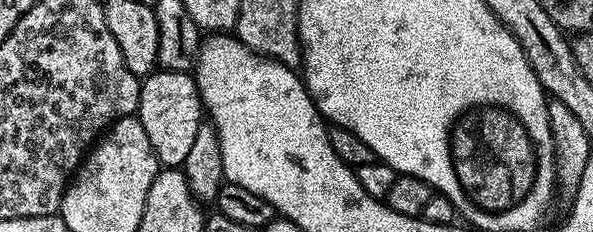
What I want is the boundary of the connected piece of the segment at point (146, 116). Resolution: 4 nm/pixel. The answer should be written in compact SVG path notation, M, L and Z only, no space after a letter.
M156 70L146 77L139 86L139 111L137 113L141 126L145 126L145 135L149 138L149 146L153 146L155 156L163 168L179 168L185 162L200 124L205 120L205 109L195 85L191 72L169 72Z

